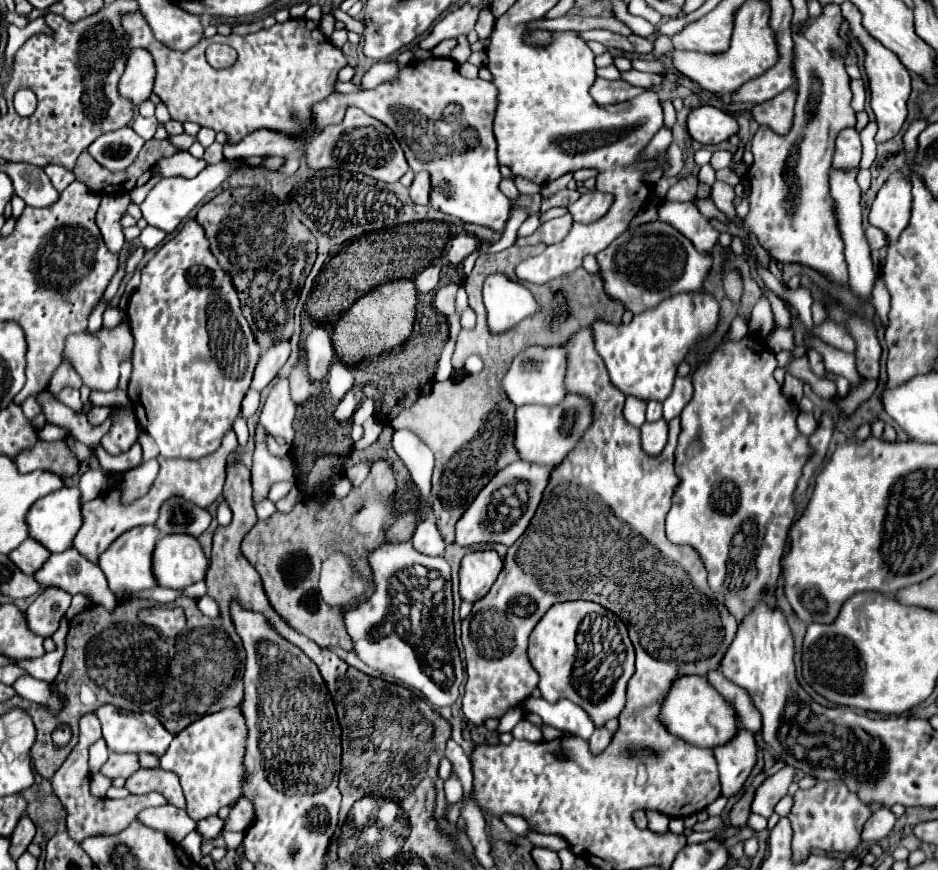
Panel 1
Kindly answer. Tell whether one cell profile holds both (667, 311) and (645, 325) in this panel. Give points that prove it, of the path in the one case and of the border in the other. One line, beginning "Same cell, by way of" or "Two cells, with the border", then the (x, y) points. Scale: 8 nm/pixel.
Same cell, by way of (659, 313)

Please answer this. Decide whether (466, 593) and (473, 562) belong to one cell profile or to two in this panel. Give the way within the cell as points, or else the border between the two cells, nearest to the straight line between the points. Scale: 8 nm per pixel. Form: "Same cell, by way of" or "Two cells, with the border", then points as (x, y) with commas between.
Same cell, by way of (475, 577)

